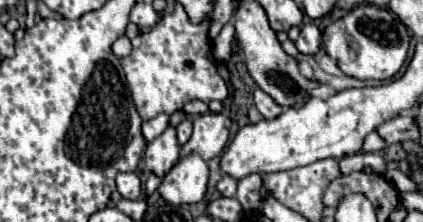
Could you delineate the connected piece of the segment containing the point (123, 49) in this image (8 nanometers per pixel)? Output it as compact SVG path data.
M119 36L119 38L115 40L115 44L113 44L113 54L115 54L117 58L123 58L123 56L131 54L131 42L129 42L127 36Z

